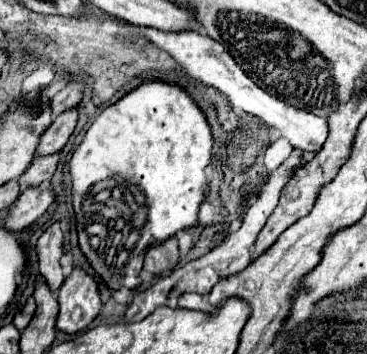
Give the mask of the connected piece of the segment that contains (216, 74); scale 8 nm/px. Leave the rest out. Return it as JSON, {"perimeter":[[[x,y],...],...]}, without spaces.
{"perimeter":[[[132,26],[132,28],[142,32],[158,48],[166,50],[176,62],[180,62],[188,70],[188,74],[192,78],[196,78],[196,80],[204,82],[206,86],[212,86],[212,88],[220,90],[222,94],[226,94],[226,98],[230,100],[230,104],[236,110],[242,110],[242,112],[248,112],[248,114],[256,114],[268,126],[278,128],[282,132],[282,136],[290,140],[292,146],[308,150],[308,152],[320,152],[322,150],[322,144],[328,138],[328,122],[326,122],[326,118],[318,118],[318,116],[314,116],[310,112],[288,108],[284,102],[276,100],[274,96],[270,96],[268,92],[258,88],[242,72],[242,68],[238,68],[238,64],[224,50],[224,46],[218,44],[216,40],[212,40],[212,38],[200,34],[200,32],[160,32],[160,30],[154,30],[154,28],[140,28],[140,26]]]}

